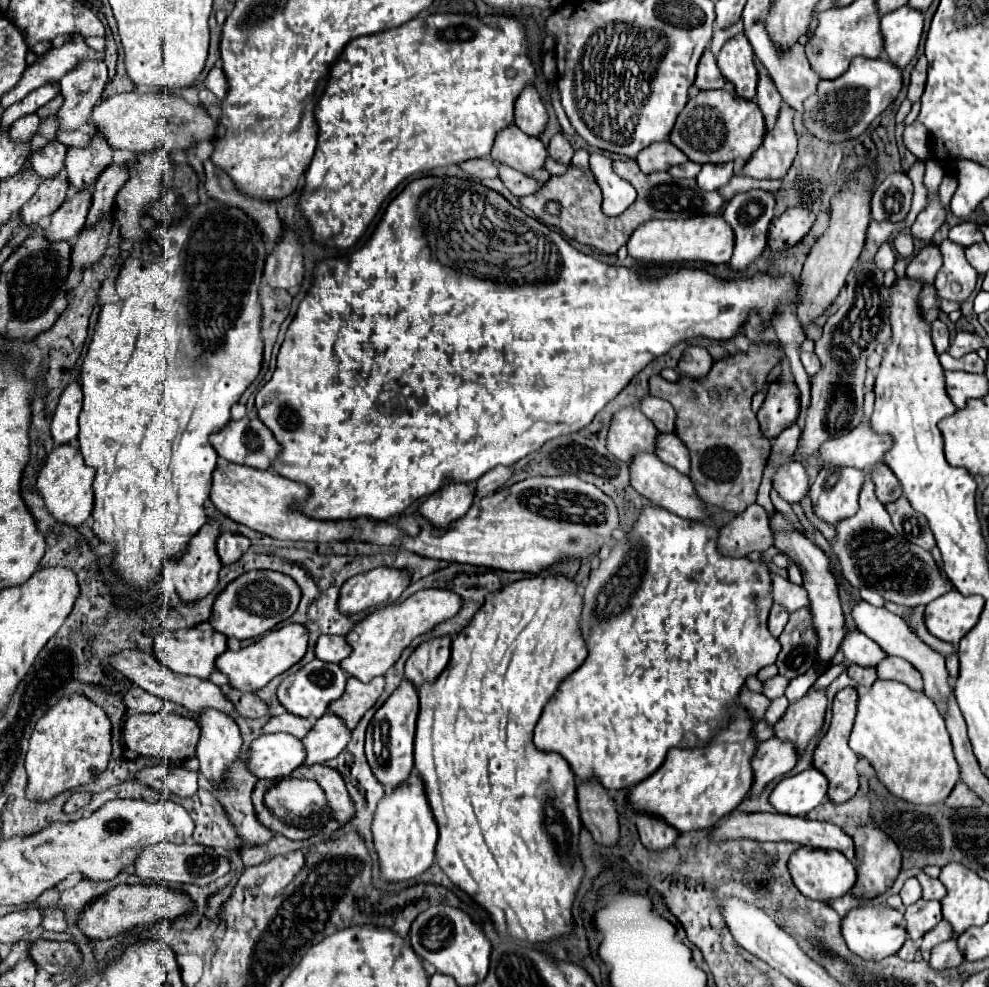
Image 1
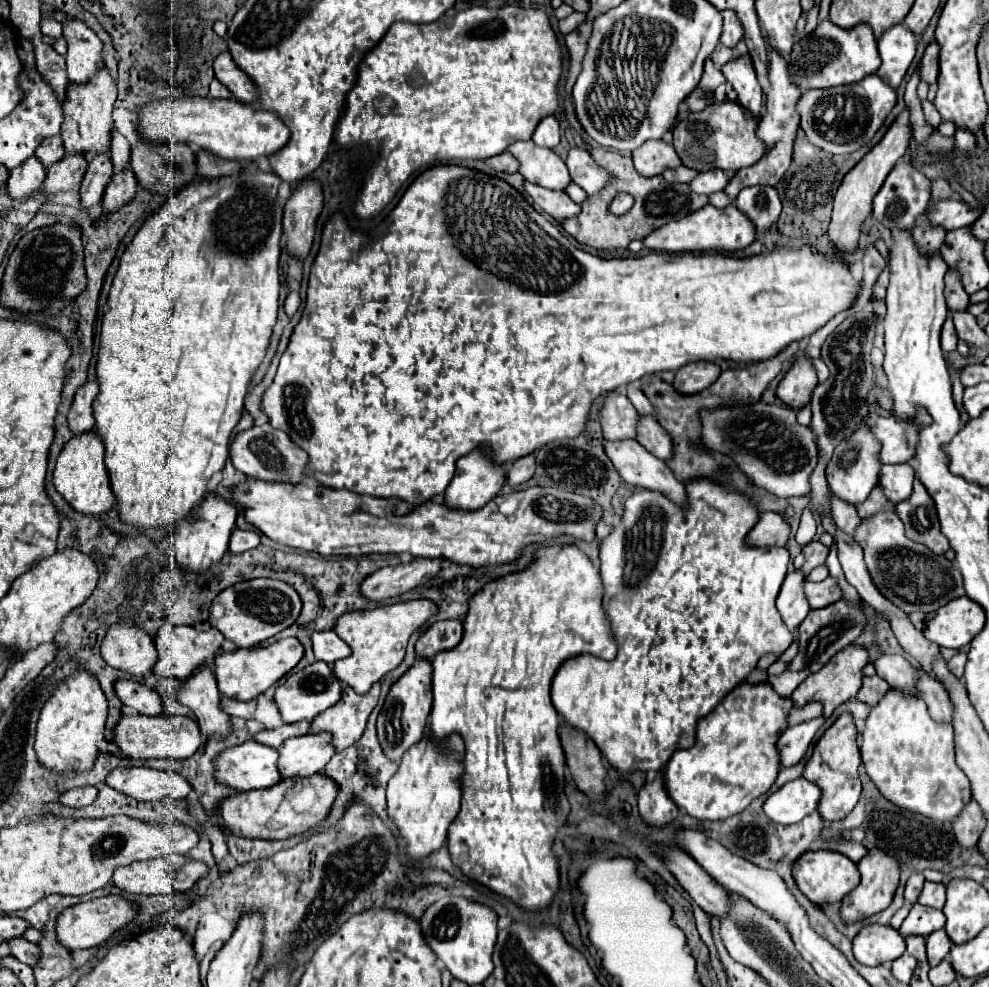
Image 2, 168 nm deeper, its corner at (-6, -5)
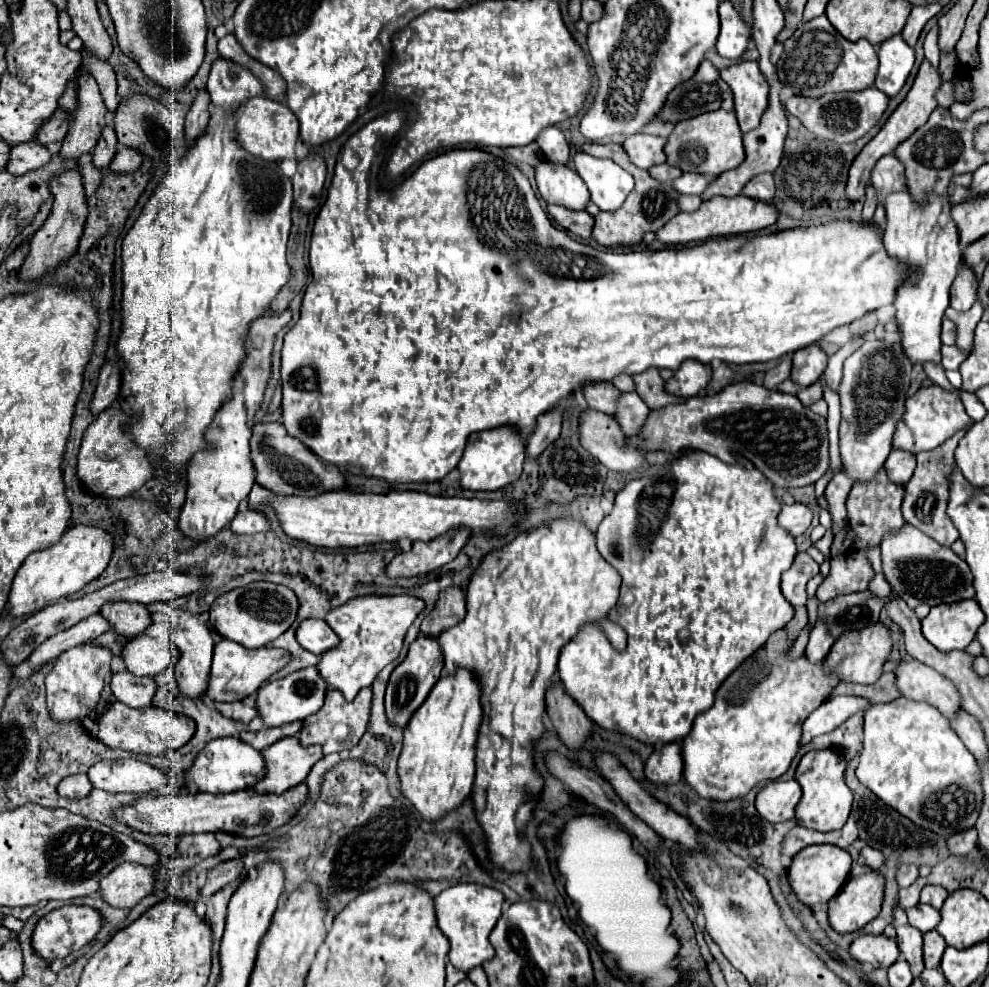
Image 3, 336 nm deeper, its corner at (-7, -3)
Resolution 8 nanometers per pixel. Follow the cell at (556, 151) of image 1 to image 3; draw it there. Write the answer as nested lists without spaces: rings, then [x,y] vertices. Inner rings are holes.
[[[578,151],[572,161],[576,173],[590,191],[590,199],[600,207],[600,211],[616,211],[634,187],[632,175],[610,159],[596,159]]]

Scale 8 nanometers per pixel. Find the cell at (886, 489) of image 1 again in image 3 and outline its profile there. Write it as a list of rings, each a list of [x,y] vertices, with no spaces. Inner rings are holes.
[[[892,451],[884,463],[886,475],[892,483],[896,485],[906,485],[910,481],[910,477],[914,475],[916,469],[916,457],[908,455],[904,451]]]

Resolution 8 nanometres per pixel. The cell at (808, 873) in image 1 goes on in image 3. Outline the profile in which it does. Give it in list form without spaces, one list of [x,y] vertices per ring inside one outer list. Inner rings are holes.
[[[812,845],[794,855],[794,861],[788,869],[788,881],[798,899],[808,907],[812,907],[816,903],[828,903],[842,889],[842,885],[848,881],[850,867],[852,857],[848,851],[836,845]]]

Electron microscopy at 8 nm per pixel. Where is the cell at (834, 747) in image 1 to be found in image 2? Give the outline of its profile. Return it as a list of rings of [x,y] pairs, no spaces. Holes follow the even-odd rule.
[[[843,713],[823,733],[823,737],[813,747],[813,755],[805,763],[803,777],[807,781],[815,783],[821,789],[821,801],[819,801],[819,809],[817,811],[819,811],[819,815],[821,815],[821,819],[825,823],[833,823],[833,821],[845,819],[853,811],[857,801],[859,801],[859,795],[861,795],[861,783],[859,783],[861,757],[859,757],[859,747],[855,743],[855,737],[857,737],[855,723],[853,723],[851,715]]]

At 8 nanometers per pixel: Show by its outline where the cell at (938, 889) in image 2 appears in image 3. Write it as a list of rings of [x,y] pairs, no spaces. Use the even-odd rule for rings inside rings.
[[[926,885],[920,893],[920,903],[928,903],[936,909],[942,909],[944,899],[948,897],[948,891],[944,887],[936,887],[936,885]]]

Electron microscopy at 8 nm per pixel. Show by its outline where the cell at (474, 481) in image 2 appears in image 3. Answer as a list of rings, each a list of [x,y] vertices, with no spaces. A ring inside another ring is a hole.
[[[502,427],[494,431],[480,431],[468,437],[468,445],[458,463],[460,487],[468,491],[498,491],[520,477],[522,463],[524,443],[520,441],[520,435],[514,429]]]

